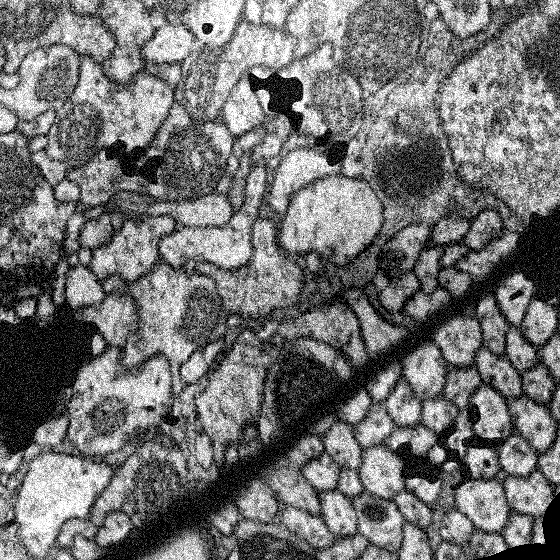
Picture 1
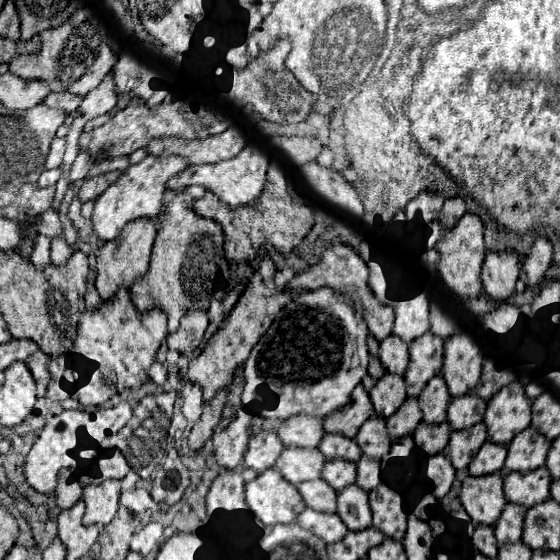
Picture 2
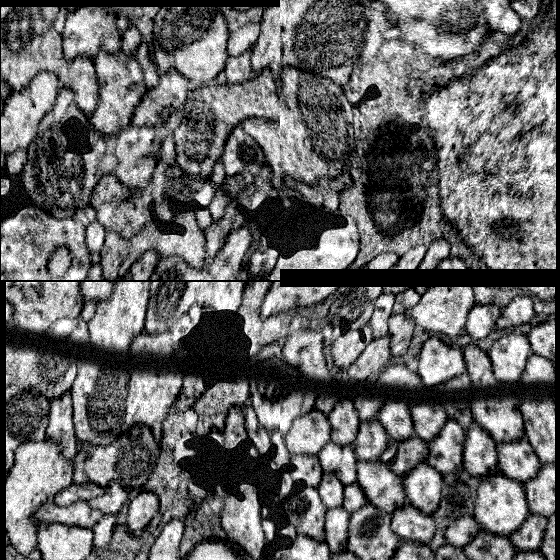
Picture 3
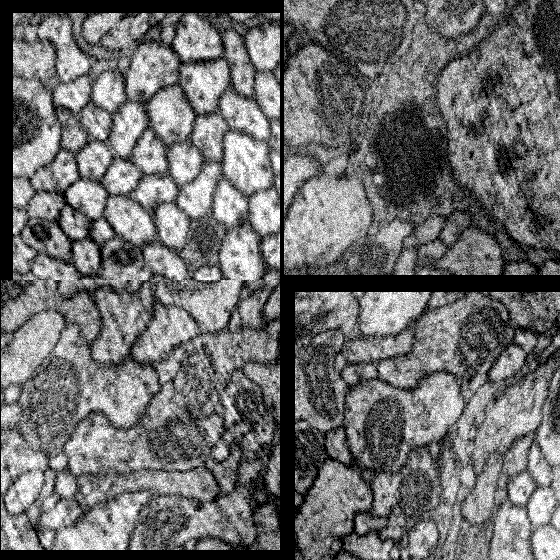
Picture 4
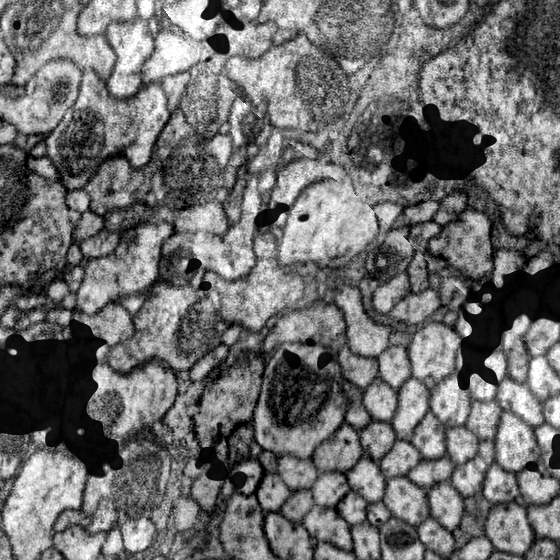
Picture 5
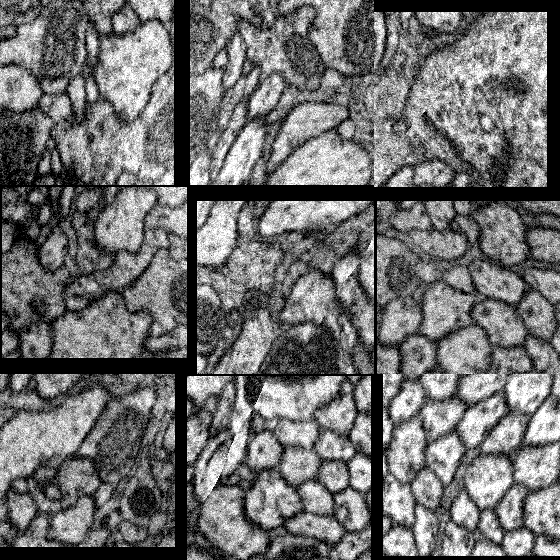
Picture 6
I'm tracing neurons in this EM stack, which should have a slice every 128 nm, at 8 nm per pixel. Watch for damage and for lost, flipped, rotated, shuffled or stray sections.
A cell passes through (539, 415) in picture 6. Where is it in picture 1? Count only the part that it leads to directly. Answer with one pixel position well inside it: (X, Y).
(517, 457)

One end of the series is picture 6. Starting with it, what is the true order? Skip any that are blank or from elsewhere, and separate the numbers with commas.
6, 2, 1, 5, 4, 3

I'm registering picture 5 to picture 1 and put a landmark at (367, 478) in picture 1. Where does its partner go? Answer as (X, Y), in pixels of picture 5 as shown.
(391, 505)

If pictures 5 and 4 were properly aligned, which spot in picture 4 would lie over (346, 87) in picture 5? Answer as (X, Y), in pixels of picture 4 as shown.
(365, 92)

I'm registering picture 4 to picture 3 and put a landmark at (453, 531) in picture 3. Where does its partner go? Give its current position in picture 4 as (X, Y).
(200, 278)

